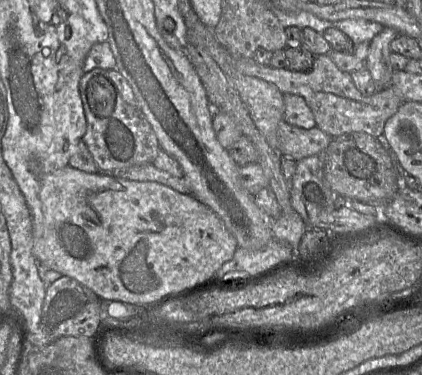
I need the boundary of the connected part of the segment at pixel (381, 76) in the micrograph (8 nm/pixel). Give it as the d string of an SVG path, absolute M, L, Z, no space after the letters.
M384 27L370 42L369 54L366 59L366 69L369 71L376 91L390 86L393 69L390 63L391 42L399 36L398 32Z

